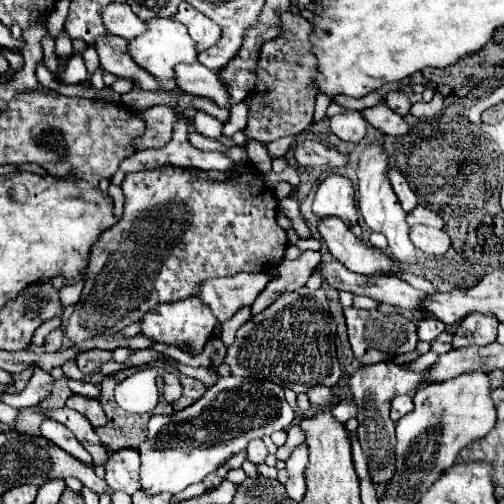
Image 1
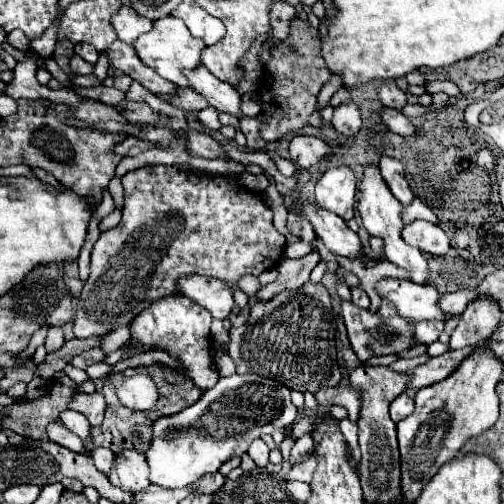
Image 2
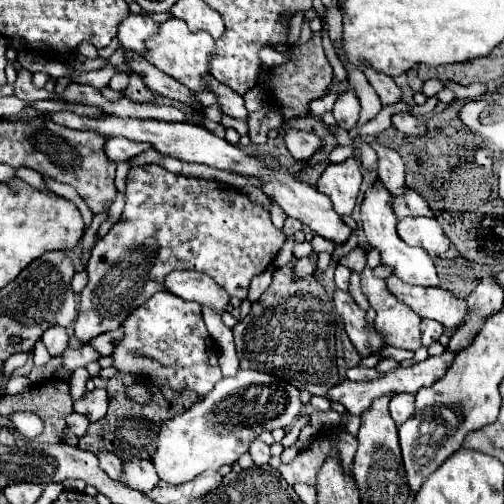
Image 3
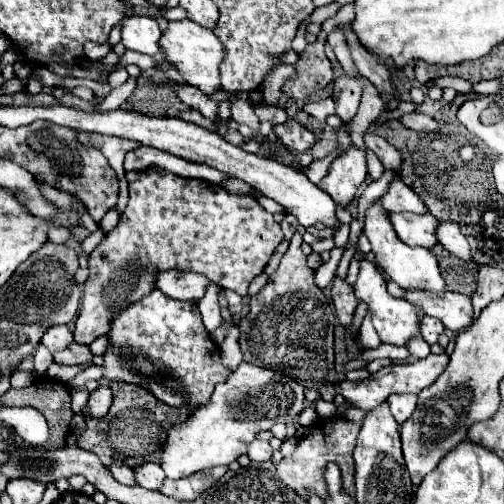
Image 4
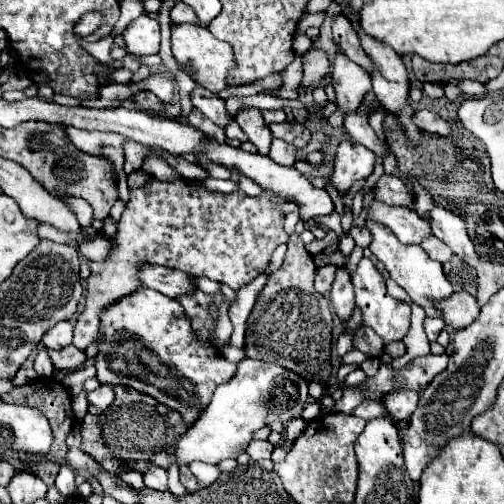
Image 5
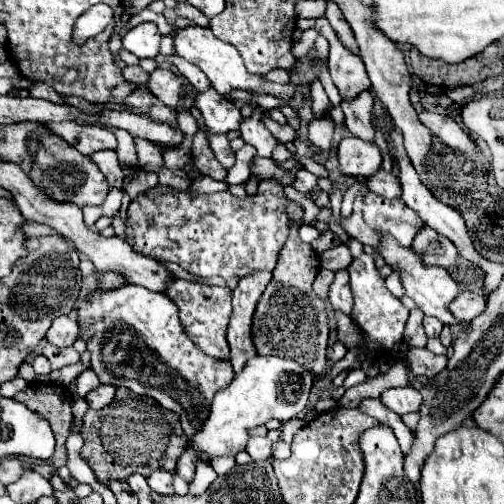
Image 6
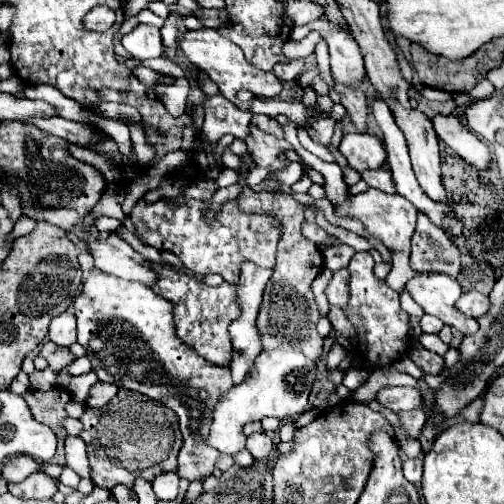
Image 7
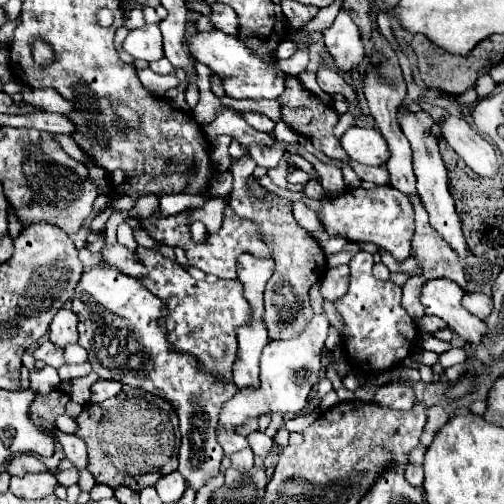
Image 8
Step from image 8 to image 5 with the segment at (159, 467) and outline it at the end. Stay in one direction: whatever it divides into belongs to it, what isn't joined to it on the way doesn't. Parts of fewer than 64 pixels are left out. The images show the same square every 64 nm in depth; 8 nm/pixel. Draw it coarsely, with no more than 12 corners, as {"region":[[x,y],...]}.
{"region":[[132,388],[86,414],[82,450],[106,472],[172,460],[182,414]]}

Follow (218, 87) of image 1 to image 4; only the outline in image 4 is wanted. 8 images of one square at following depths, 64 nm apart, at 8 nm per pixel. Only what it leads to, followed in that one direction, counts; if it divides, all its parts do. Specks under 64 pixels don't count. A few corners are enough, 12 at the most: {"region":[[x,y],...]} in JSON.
{"region":[[230,96],[230,114],[236,124],[252,128],[260,144],[258,118],[246,100]]}

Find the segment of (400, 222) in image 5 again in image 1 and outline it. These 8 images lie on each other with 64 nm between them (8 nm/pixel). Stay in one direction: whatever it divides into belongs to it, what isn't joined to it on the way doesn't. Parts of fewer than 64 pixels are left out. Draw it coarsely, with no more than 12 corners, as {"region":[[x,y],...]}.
{"region":[[416,226],[410,240],[420,252],[442,256],[450,248],[448,234]]}

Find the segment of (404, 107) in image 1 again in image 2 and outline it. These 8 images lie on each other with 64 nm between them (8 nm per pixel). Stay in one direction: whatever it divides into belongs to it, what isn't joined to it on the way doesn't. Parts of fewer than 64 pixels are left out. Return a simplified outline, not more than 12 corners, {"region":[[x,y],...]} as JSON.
{"region":[[382,82],[380,102],[402,112],[406,94],[392,82]]}

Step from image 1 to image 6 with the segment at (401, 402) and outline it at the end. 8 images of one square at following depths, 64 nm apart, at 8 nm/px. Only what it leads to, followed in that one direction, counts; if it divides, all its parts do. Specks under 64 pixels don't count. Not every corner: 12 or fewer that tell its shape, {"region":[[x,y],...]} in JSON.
{"region":[[412,388],[384,390],[382,404],[404,416],[416,412],[422,394]]}

